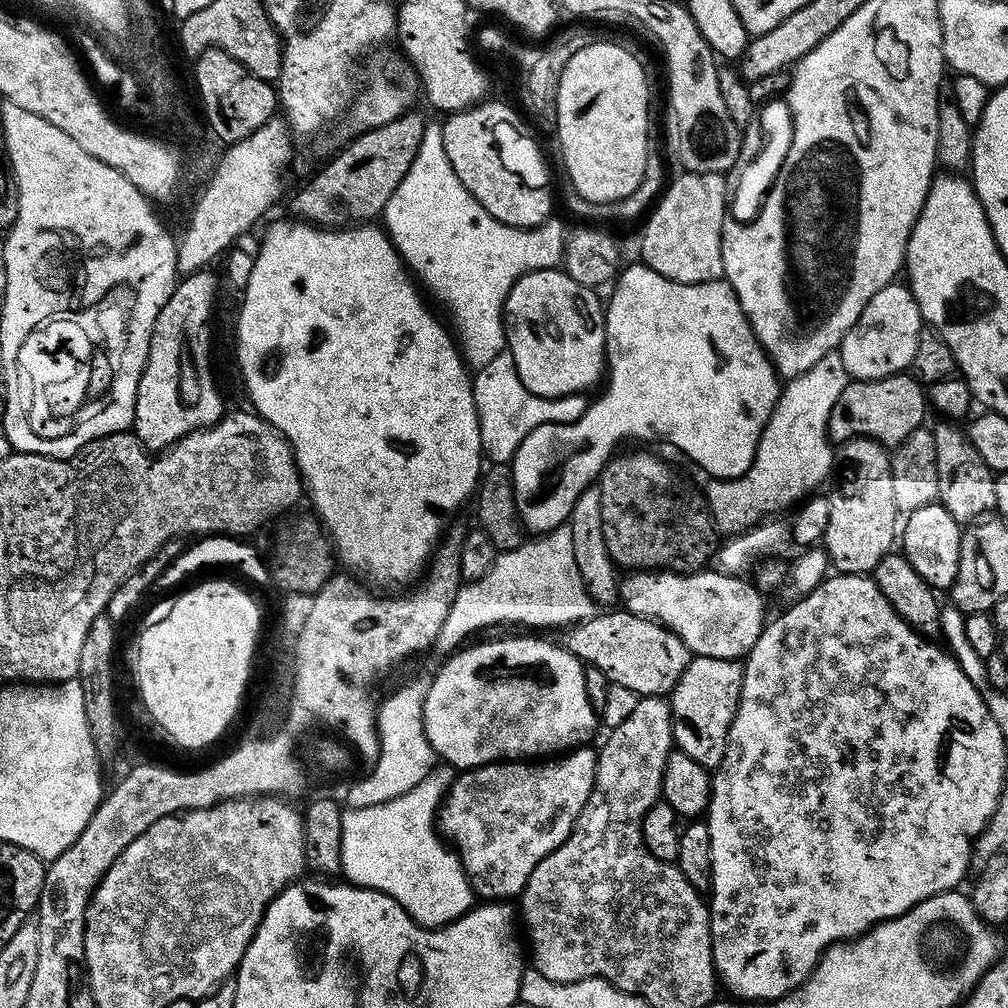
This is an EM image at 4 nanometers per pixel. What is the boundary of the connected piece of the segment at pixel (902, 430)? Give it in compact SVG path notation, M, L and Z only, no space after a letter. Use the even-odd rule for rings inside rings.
M915 375L887 376L881 380L852 380L838 394L834 410L828 419L828 438L832 442L847 442L858 436L877 440L885 446L903 442L915 428L925 423L926 388Z

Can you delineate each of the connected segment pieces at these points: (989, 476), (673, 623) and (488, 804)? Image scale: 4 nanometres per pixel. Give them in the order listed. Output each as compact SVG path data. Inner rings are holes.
M948 420L938 422L940 423L934 424L932 428L938 465L937 501L955 521L964 526L981 519L991 513L988 511L996 508L996 476L969 442L967 435L955 427L957 426L955 423Z
M632 570L625 576L628 577L625 580L623 577L618 584L618 600L623 611L654 620L678 634L692 656L740 660L747 657L762 634L766 623L765 597L743 575L719 570L686 573Z
M577 746L555 758L544 758L539 762L512 762L509 768L501 768L498 762L483 764L484 772L477 768L467 769L472 776L466 770L461 771L464 780L456 776L460 784L454 779L452 781L456 792L450 788L447 791L452 800L443 799L448 808L440 806L444 814L444 826L440 829L443 839L449 845L462 846L461 856L468 858L466 862L474 864L478 858L478 868L488 868L496 862L494 866L520 868L520 872L504 870L506 876L528 880L530 874L534 874L534 866L558 850L558 846L562 846L572 833L578 814L582 814L596 781L597 755L595 747ZM480 824L486 826L486 830L480 832Z

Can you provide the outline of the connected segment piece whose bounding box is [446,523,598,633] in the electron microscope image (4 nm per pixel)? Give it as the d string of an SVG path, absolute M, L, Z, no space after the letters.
M563 523L553 532L537 535L514 550L499 553L492 563L492 569L482 578L461 583L446 618L448 624L472 624L472 629L479 633L484 628L494 627L495 624L533 624L536 628L563 629L565 626L589 620L597 615L597 612L597 605L588 597L578 574L578 566L574 566L574 542L570 538L567 523Z

